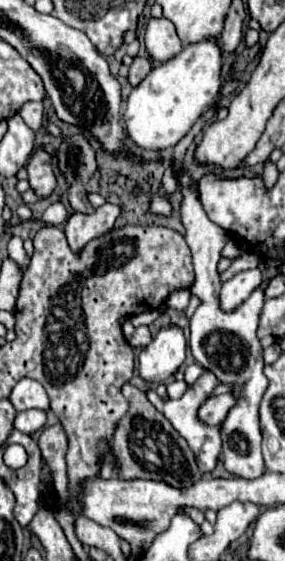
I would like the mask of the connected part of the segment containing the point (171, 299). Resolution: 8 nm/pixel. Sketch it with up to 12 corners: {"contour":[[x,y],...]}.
{"contour":[[177,289],[167,297],[167,307],[185,311],[191,291]]}

